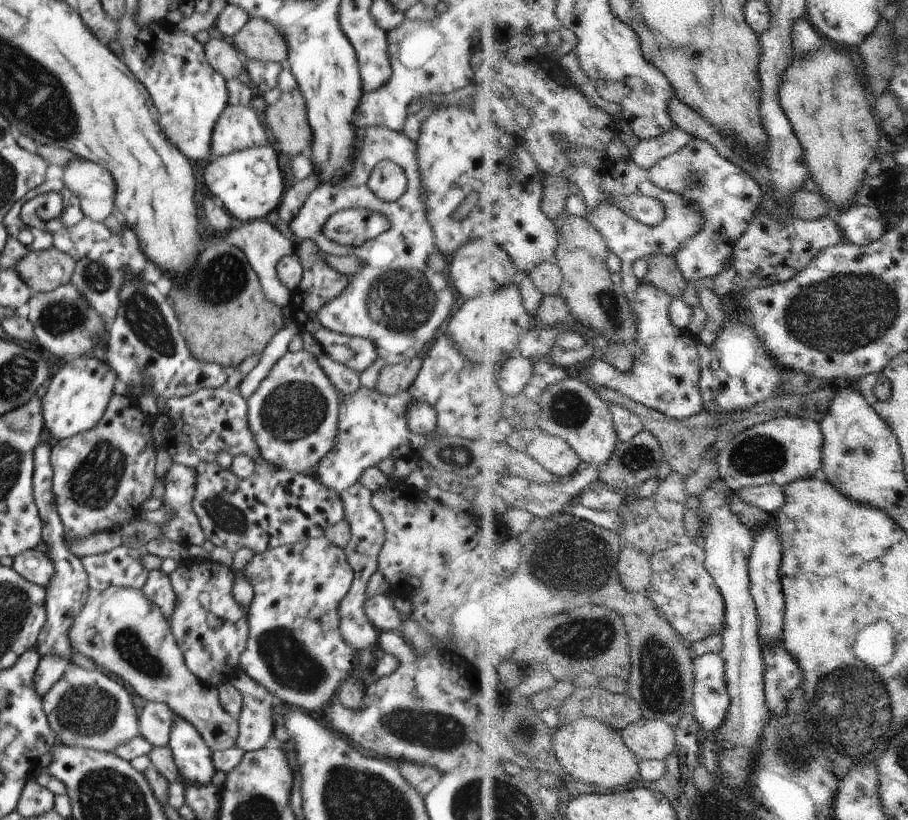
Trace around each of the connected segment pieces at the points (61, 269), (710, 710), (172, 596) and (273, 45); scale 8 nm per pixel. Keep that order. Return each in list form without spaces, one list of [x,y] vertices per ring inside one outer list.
[[[53,246],[40,252],[28,252],[15,270],[33,293],[43,293],[70,283],[74,267],[74,258]]]
[[[707,653],[695,660],[697,683],[694,708],[704,736],[718,731],[732,706],[727,665],[722,653]]]
[[[161,569],[152,570],[148,573],[148,580],[142,589],[144,594],[160,608],[164,618],[170,620],[176,608],[176,594],[170,584],[169,575]]]
[[[264,18],[250,19],[234,36],[235,48],[244,59],[285,64],[288,44]]]

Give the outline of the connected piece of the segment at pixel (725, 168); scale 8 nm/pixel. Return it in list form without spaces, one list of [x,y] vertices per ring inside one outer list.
[[[694,137],[686,148],[661,160],[649,170],[648,176],[654,184],[664,190],[682,194],[692,204],[698,204],[704,218],[708,220],[704,230],[678,252],[677,258],[686,280],[695,284],[708,284],[726,272],[726,264],[735,260],[738,242],[748,232],[751,222],[761,210],[765,197],[763,188],[752,174],[720,156],[720,152],[708,140],[698,137]]]

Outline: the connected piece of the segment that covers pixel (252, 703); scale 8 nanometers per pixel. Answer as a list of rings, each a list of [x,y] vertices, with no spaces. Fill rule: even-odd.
[[[242,670],[230,682],[242,694],[242,712],[238,719],[240,732],[236,745],[244,751],[260,750],[274,736],[276,722],[273,713],[277,702],[274,694]]]

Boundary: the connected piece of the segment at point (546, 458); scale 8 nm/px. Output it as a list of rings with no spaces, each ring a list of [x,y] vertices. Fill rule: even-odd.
[[[540,434],[538,438],[526,442],[524,448],[536,462],[562,480],[576,475],[585,466],[580,454],[570,446],[570,442],[554,434]]]

